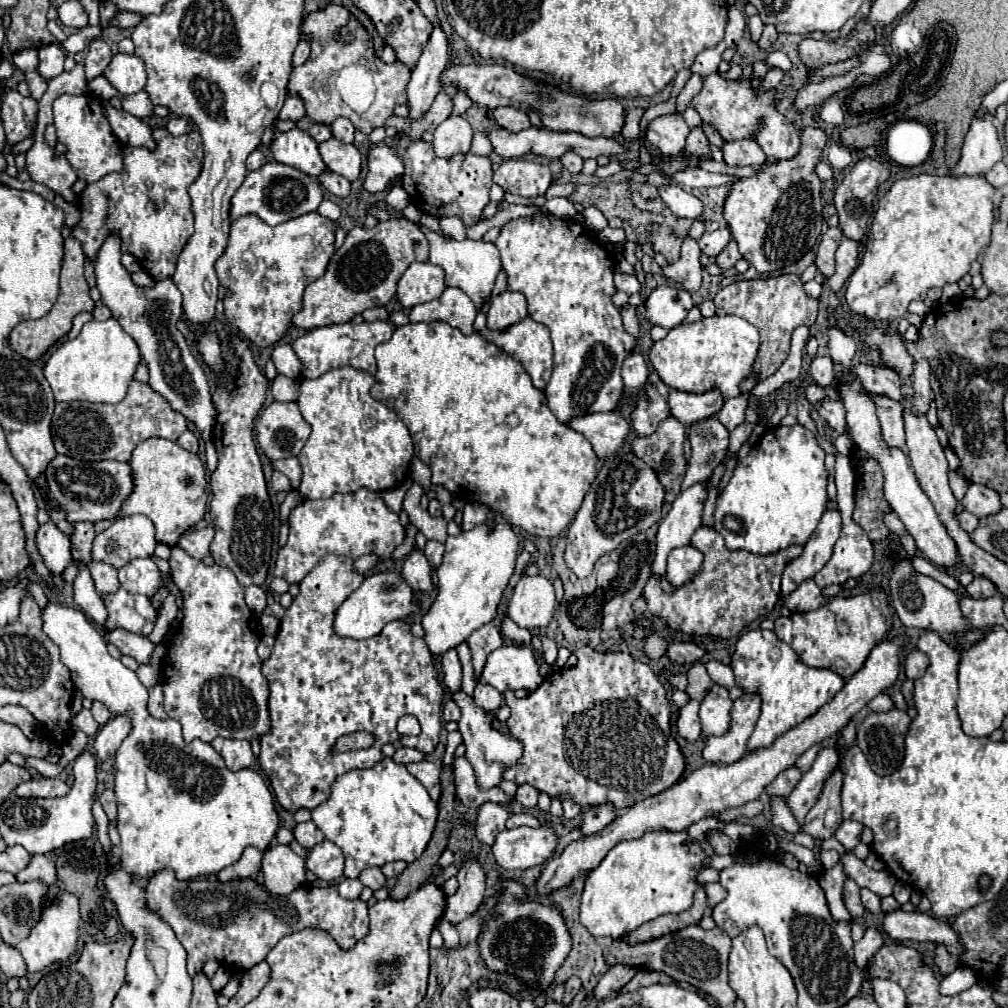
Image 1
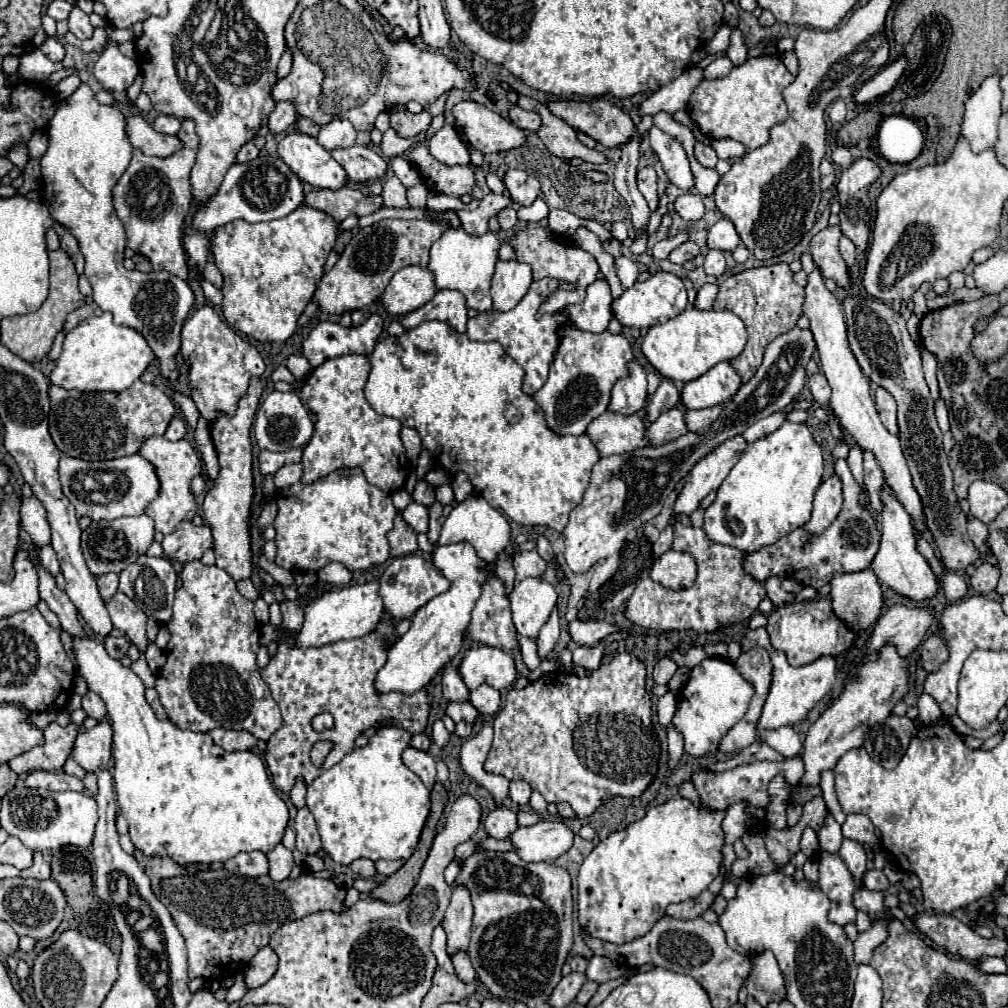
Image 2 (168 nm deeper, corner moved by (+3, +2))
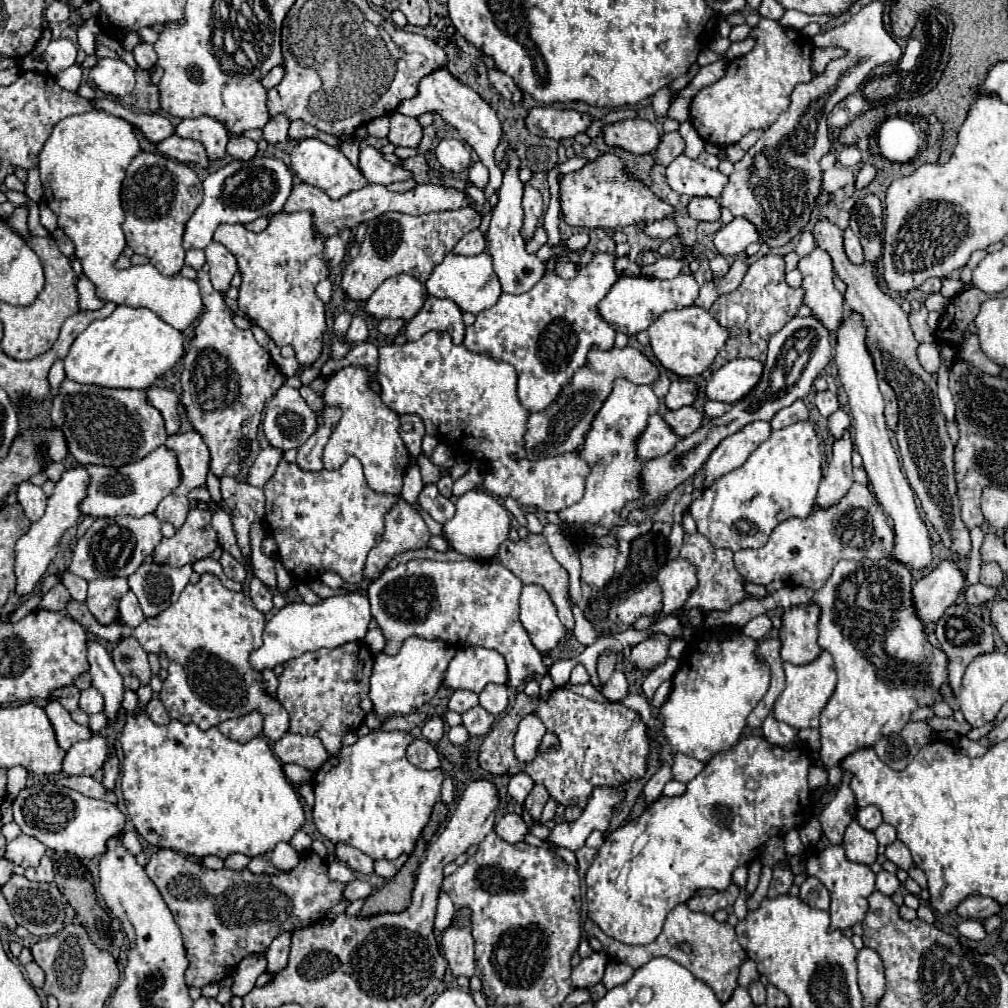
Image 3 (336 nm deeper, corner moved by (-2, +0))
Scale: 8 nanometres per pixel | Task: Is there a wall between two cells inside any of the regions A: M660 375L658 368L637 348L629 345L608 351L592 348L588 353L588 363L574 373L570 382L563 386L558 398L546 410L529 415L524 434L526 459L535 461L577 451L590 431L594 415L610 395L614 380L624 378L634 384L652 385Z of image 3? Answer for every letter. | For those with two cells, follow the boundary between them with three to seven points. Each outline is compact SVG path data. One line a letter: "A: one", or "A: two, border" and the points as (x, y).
A: one

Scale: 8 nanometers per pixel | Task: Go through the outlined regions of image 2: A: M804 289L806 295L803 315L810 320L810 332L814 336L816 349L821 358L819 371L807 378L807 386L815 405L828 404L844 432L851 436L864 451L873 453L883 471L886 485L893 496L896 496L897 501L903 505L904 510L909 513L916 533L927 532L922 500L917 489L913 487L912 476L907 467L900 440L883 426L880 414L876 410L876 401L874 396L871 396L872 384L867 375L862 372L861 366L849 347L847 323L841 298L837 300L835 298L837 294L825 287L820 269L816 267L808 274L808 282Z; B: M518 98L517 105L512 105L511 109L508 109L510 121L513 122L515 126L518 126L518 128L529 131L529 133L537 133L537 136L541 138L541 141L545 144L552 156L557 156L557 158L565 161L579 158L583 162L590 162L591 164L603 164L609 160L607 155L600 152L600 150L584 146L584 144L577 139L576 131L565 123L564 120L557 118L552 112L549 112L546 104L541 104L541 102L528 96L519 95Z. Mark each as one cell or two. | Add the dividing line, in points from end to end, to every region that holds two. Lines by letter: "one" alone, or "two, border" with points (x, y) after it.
A: two, border (821, 368), (830, 388), (828, 403)
B: two, border (517, 105), (534, 111), (540, 117), (541, 123), (536, 132)

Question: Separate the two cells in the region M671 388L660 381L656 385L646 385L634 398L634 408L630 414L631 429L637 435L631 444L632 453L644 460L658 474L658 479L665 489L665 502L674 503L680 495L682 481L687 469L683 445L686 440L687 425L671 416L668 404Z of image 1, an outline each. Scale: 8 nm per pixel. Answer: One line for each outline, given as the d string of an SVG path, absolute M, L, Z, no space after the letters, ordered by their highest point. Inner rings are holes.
M660 381L656 385L646 385L634 398L634 408L630 414L631 429L637 437L654 433L660 422L671 416L668 404L671 388Z
M668 416L660 422L653 434L645 437L637 437L631 444L632 453L644 460L658 474L658 479L665 489L665 502L674 503L674 499L680 495L682 481L687 469L687 461L684 459L683 445L686 440L687 425L679 422L674 416Z

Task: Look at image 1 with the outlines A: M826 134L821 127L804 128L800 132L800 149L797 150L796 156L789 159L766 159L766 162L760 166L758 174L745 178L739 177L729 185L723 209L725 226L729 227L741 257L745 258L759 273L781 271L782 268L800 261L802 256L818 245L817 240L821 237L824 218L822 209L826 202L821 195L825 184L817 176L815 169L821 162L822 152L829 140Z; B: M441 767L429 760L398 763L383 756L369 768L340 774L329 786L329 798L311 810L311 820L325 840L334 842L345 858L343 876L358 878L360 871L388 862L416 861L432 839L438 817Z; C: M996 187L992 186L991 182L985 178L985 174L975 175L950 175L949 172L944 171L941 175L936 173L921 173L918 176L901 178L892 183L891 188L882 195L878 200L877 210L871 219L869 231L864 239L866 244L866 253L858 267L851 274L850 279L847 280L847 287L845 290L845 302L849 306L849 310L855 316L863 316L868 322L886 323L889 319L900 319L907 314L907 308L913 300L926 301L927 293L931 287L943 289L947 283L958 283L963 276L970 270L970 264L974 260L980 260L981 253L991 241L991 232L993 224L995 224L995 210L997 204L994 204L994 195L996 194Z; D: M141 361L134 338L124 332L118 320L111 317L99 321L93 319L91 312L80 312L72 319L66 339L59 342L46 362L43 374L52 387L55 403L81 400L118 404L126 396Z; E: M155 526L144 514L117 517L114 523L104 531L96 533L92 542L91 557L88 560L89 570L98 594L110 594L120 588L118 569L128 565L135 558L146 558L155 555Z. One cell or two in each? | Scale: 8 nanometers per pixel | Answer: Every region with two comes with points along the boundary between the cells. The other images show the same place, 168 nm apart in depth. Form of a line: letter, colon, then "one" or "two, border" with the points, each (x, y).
A: one
B: two, border (405, 764), (405, 767), (421, 783), (427, 794), (436, 803)
C: one
D: two, border (92, 319), (74, 337), (71, 339), (66, 338)
E: two, border (89, 560), (102, 561), (117, 569)

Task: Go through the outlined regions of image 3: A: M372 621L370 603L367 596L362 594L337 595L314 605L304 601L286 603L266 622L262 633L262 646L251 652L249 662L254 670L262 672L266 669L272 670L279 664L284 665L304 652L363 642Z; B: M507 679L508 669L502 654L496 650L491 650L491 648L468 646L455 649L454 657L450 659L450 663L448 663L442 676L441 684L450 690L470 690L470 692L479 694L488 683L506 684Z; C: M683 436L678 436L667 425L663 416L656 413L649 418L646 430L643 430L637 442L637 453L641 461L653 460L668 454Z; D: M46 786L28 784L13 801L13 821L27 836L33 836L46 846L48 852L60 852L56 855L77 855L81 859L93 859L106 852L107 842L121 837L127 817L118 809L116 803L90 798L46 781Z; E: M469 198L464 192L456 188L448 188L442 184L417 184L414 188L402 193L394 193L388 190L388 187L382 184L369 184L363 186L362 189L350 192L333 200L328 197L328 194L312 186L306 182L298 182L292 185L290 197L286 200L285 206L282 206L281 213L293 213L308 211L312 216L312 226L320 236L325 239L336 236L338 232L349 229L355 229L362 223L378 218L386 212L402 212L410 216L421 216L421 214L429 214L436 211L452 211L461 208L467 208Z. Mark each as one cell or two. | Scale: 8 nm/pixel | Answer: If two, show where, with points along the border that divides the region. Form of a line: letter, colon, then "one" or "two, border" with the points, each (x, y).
A: one
B: one
C: one
D: one
E: one

